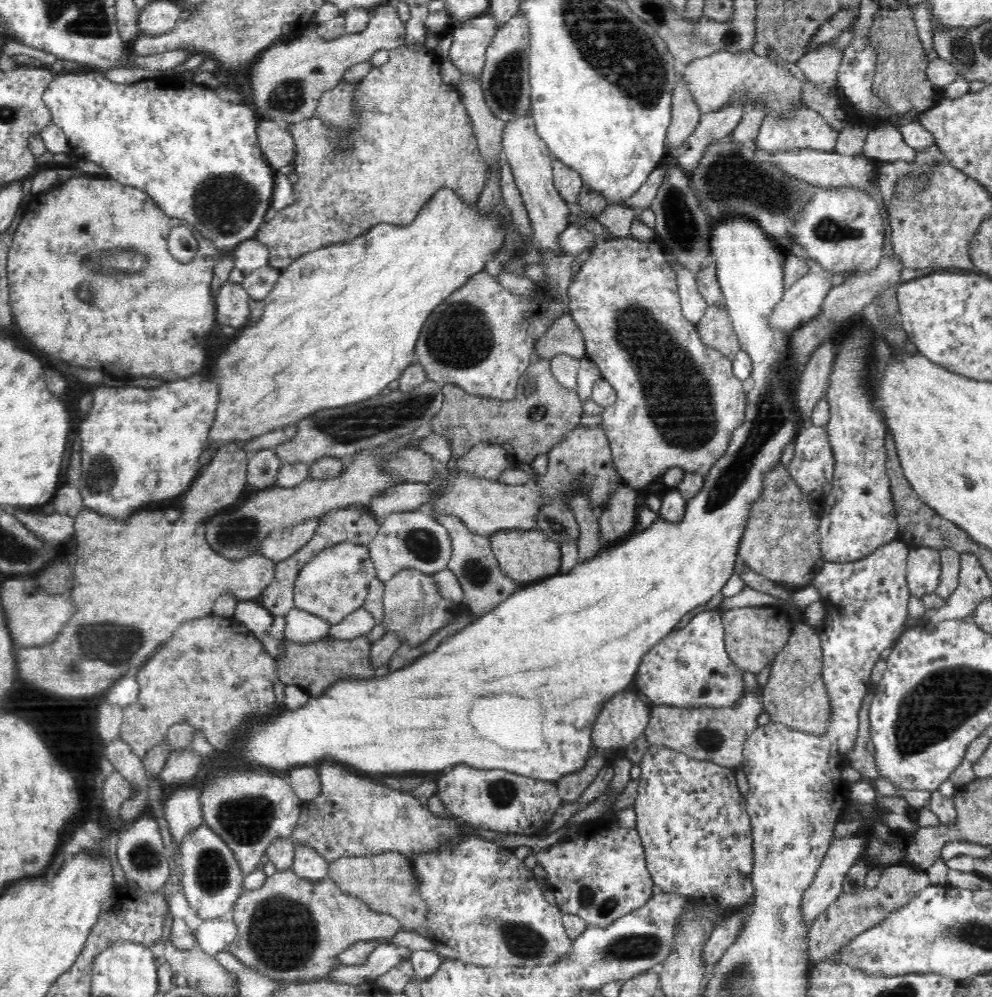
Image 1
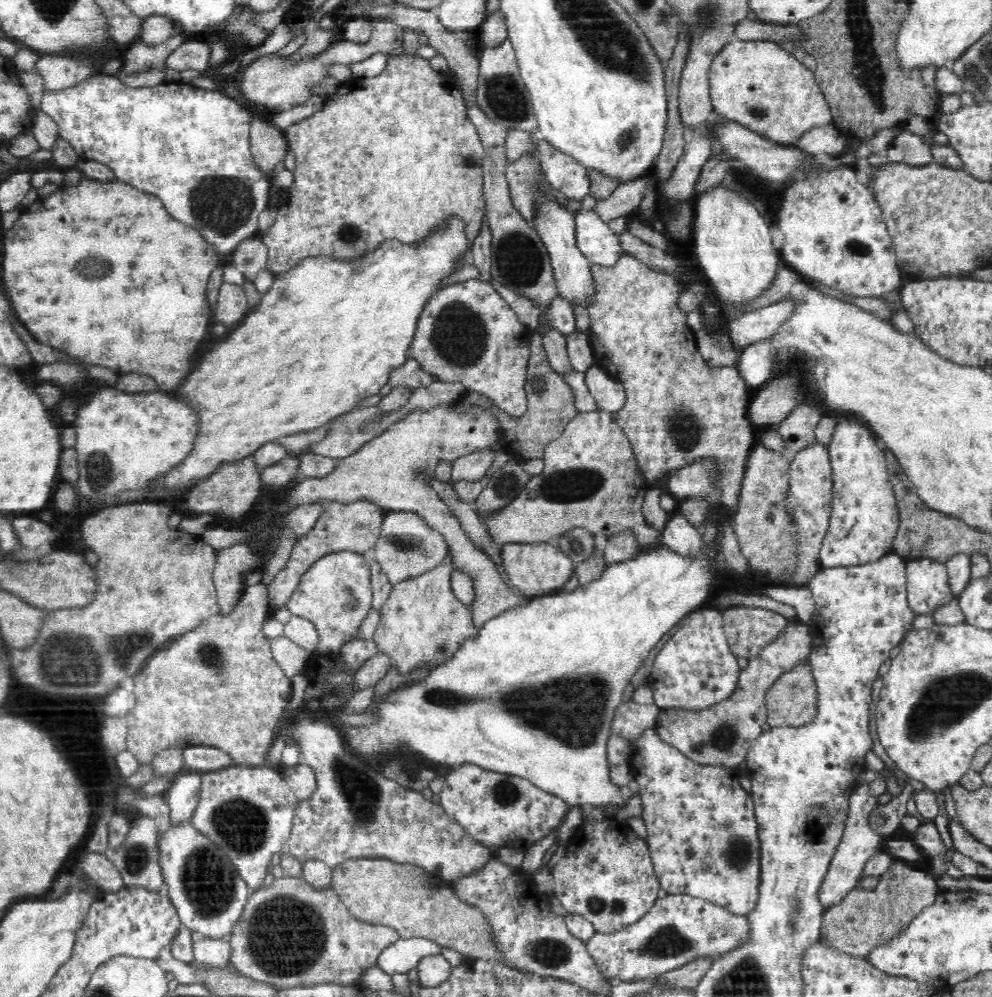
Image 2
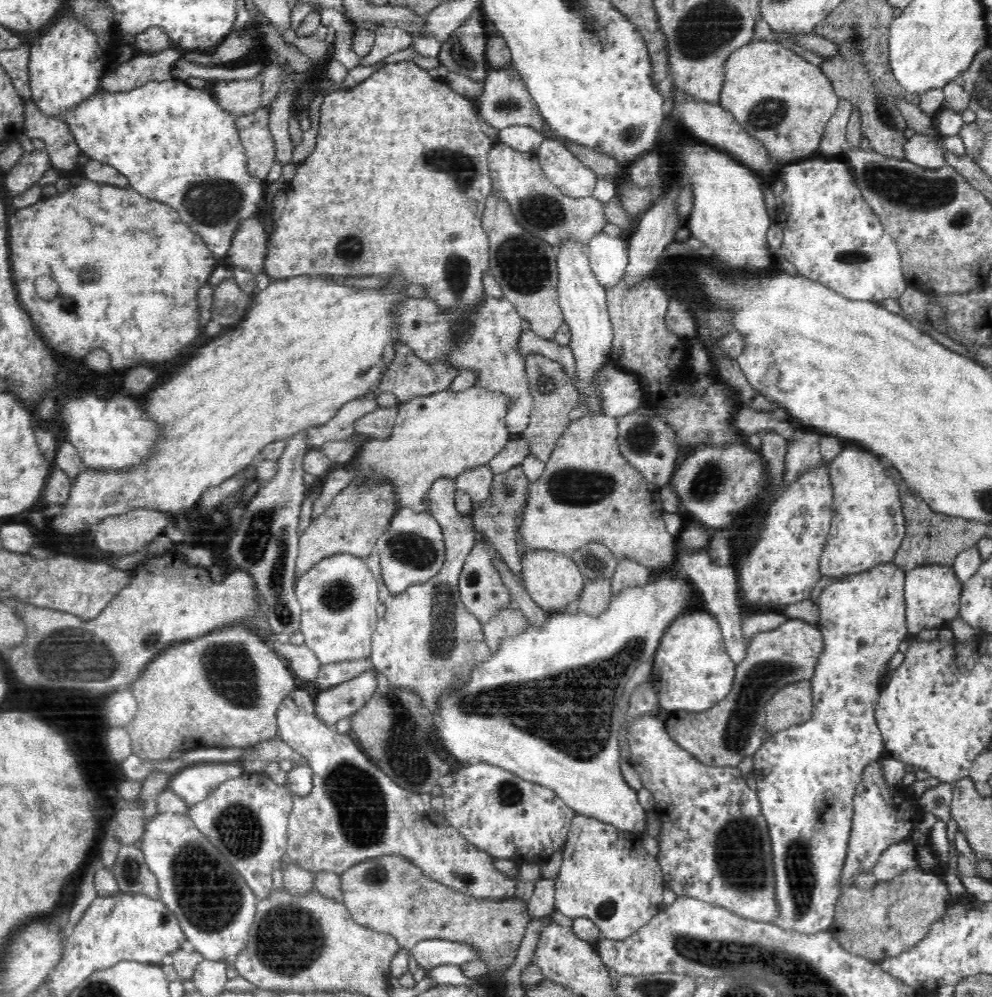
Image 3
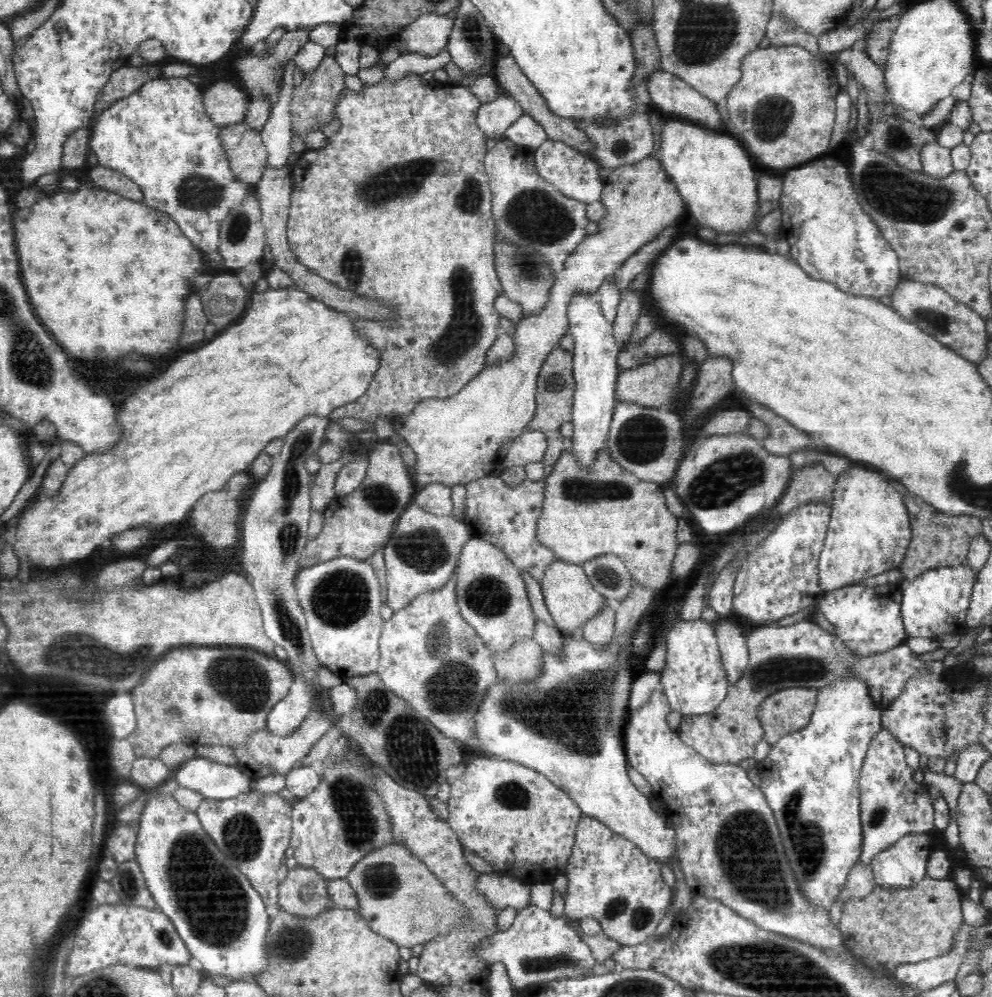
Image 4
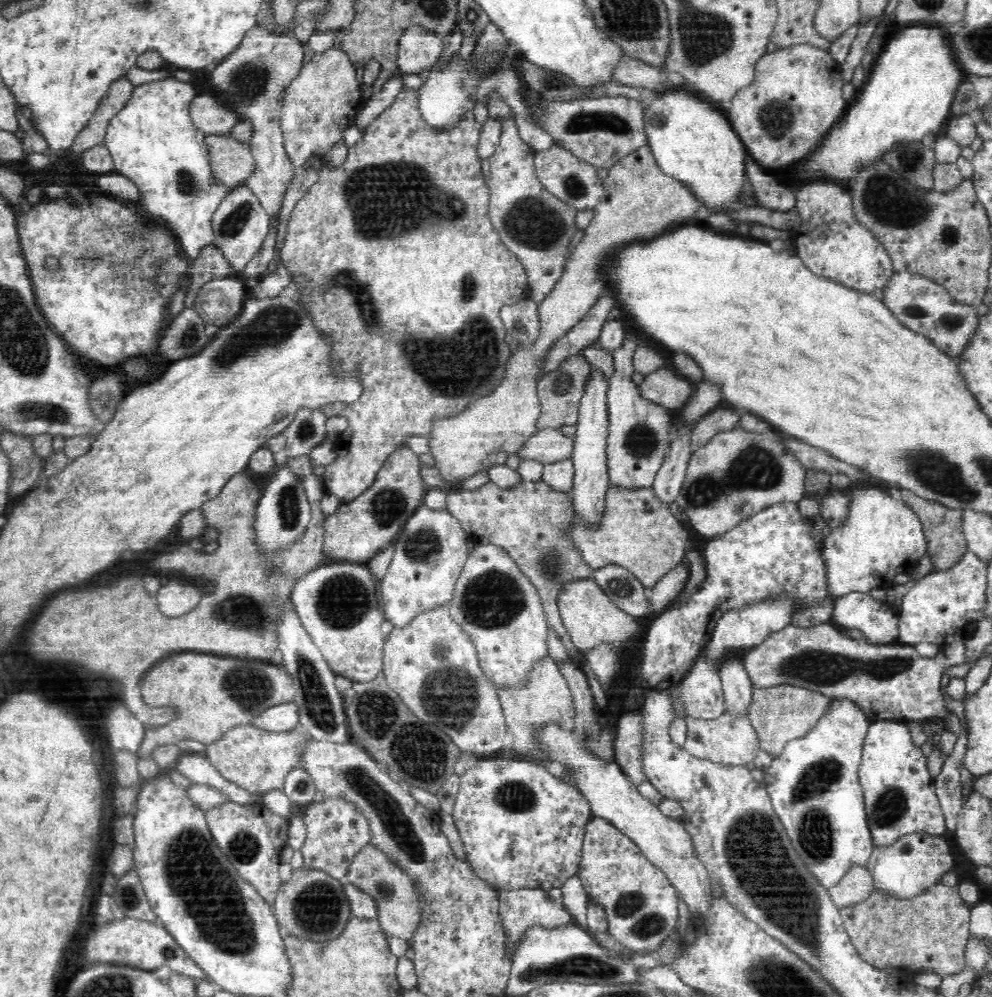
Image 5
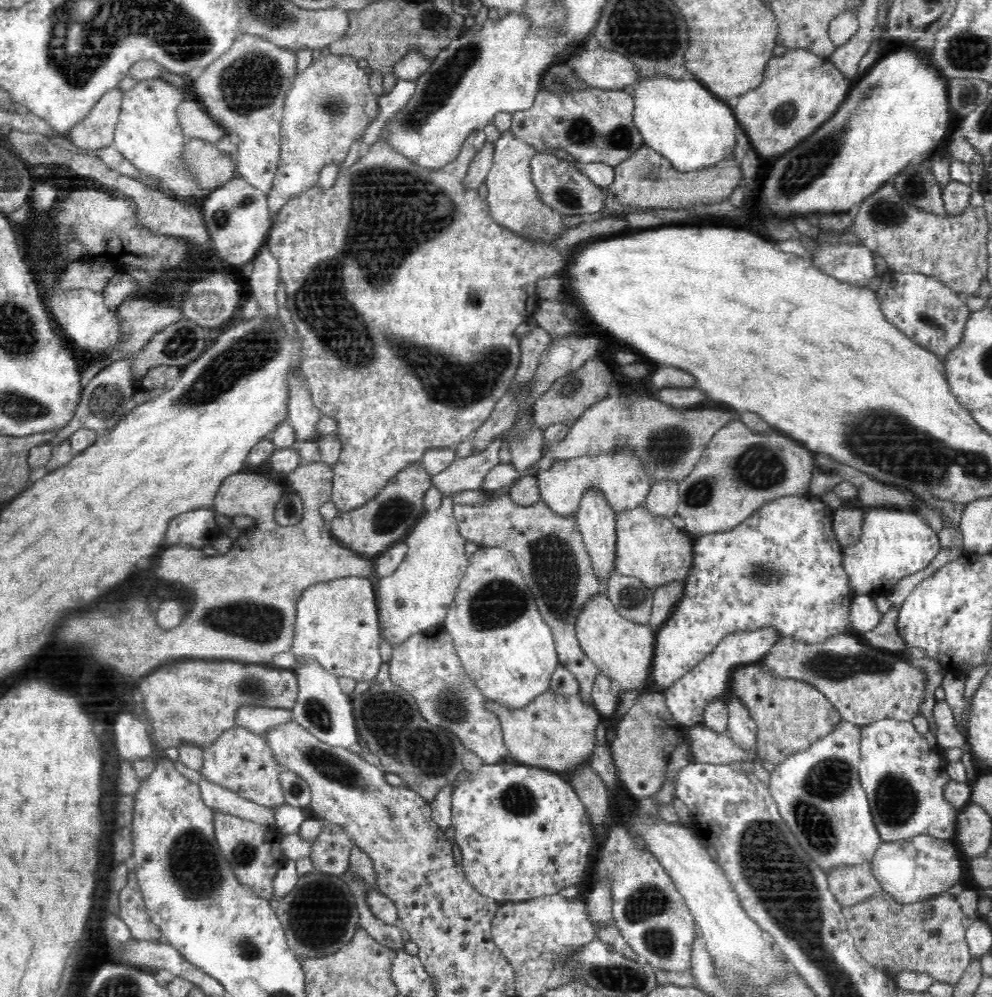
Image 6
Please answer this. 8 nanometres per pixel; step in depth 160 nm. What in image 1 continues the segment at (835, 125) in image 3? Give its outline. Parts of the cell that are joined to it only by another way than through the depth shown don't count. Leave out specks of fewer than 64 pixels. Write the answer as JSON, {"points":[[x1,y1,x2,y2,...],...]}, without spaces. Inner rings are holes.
{"points":[[794,110,790,118,775,120,765,116,756,135,754,148,764,153,780,153,781,150,811,149,816,151,835,151,835,144,839,138,838,129,834,129,815,110]]}

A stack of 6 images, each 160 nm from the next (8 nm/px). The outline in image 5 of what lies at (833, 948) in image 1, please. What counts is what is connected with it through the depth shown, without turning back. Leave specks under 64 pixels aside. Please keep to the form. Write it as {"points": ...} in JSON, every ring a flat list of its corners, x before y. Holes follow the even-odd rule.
{"points":[[938,883,918,896,905,899,874,890,866,900,841,908,840,916,860,958,882,971,887,966,911,967,935,972,941,978,962,973,970,936,971,908,958,893,958,885]]}

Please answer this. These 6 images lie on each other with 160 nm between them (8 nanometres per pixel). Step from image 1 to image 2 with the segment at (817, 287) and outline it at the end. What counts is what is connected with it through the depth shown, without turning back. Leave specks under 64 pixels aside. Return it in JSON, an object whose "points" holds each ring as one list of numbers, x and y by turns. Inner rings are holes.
{"points":[[781,300,764,308,745,312,738,318,728,321,728,335,734,347,741,351,760,340,768,340,776,333,777,326,789,316,792,309,791,302]]}

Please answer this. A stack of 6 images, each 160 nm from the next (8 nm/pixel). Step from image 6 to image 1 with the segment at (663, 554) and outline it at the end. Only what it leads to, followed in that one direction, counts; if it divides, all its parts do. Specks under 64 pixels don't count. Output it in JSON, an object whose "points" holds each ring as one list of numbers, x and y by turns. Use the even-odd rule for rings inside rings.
{"points":[[577,425,569,429,561,441,548,452,548,470,544,476,528,479,522,485,508,485,498,479,484,479,458,469,451,472,441,468,427,482,431,488,437,488,440,494,424,509,433,516,434,512,458,516,472,533,489,539,504,531,535,531,538,528,536,515,540,514,546,502,552,500,570,505,575,495,584,495,590,501,590,509,598,514,610,502,612,492,620,485,626,485,612,465,612,458,610,441,602,425]]}

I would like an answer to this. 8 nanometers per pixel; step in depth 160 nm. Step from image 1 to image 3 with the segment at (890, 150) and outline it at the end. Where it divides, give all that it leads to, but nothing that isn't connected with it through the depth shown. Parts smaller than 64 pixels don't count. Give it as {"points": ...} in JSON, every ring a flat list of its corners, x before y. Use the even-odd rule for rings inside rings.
{"points":[[918,133,909,138,905,146,907,162,927,169,947,166,947,158,944,157,944,151,942,139]]}

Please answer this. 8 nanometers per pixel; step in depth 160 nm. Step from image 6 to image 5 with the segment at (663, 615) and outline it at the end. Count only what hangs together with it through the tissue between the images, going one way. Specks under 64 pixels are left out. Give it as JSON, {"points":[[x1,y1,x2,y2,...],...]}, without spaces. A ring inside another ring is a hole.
{"points":[[684,563,660,579,652,588,651,608,656,614,673,606,675,598,682,592,689,578,689,568]]}

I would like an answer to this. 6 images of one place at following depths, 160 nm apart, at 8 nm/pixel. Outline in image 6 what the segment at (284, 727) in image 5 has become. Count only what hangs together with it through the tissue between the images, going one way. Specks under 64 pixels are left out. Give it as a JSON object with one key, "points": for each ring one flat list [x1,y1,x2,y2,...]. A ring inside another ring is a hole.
{"points":[[241,705,236,712,236,724,257,735,284,721,293,720,292,709,266,708,263,705]]}

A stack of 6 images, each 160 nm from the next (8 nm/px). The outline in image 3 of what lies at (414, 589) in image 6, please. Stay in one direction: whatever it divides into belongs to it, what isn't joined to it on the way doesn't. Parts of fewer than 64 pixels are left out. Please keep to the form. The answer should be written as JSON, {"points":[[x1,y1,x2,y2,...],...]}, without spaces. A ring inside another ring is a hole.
{"points":[[400,508,391,522,391,527,375,544,381,563,381,576,385,588,398,594,408,586,426,583,443,570,447,559,443,528,430,513,418,513,414,509]]}

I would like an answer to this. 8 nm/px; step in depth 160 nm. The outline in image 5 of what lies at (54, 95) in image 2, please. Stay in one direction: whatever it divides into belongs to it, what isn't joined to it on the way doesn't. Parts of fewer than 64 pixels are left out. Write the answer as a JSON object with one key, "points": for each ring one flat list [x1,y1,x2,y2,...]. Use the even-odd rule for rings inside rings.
{"points":[[172,76,135,86,124,108,110,119,103,142,103,146,112,155,113,172,128,177,136,184,141,192,140,203,144,210,152,216,160,216,174,230,184,249,185,259,190,260,196,258,204,246,214,244,211,225,213,213,230,190,213,182,212,174,209,174,205,135,196,130,188,116,189,105,198,93,198,88,194,88,192,84,180,82]]}

